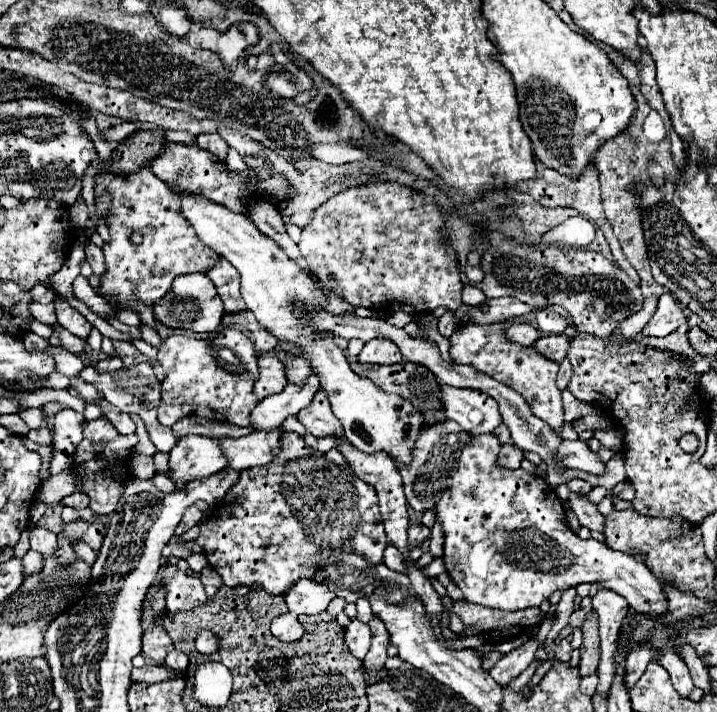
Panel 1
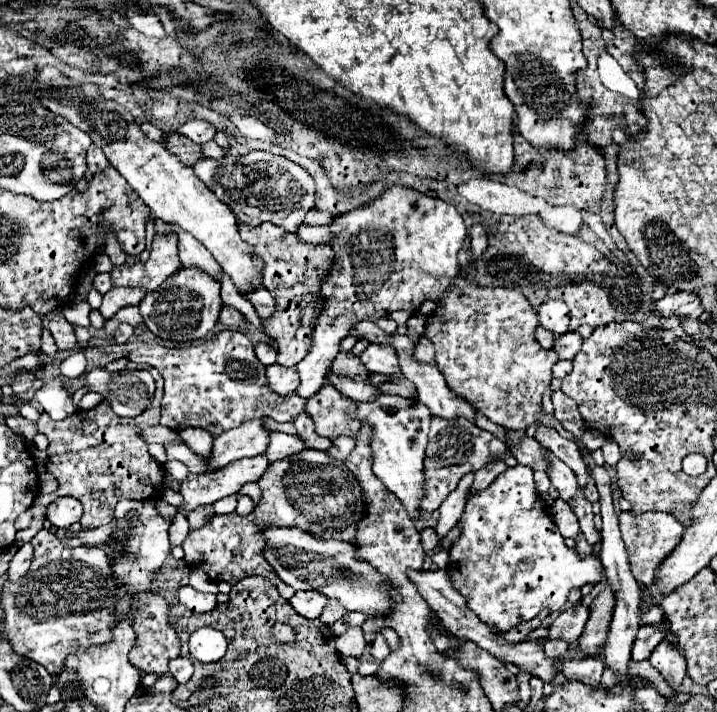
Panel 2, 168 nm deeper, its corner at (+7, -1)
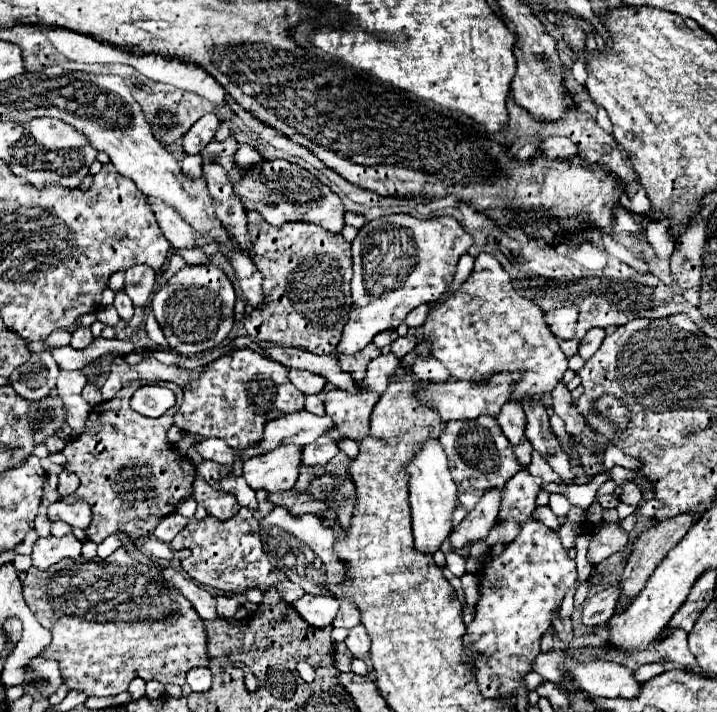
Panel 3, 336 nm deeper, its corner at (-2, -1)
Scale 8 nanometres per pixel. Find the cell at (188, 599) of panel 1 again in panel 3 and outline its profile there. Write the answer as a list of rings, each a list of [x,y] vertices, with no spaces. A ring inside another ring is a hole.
[[[216,597],[216,609],[218,609],[218,615],[220,617],[226,617],[226,619],[232,619],[236,615],[236,611],[244,605],[244,597]]]

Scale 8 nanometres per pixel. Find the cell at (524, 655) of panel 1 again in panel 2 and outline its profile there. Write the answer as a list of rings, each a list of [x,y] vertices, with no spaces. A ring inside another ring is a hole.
[[[581,603],[561,611],[561,615],[547,627],[547,637],[543,637],[543,643],[549,639],[563,639],[567,643],[575,643],[587,623],[589,611]]]

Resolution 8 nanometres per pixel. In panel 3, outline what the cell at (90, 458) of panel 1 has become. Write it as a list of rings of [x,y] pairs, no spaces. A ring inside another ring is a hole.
[[[134,381],[122,387],[110,401],[104,401],[98,407],[94,407],[92,415],[88,417],[86,431],[82,433],[82,437],[68,443],[64,449],[64,455],[68,459],[66,469],[76,473],[82,481],[78,491],[74,493],[74,499],[86,501],[92,507],[92,523],[84,529],[84,533],[86,533],[86,539],[96,545],[114,533],[124,533],[132,541],[150,537],[156,525],[160,523],[160,519],[164,519],[168,513],[174,513],[180,501],[192,497],[192,483],[196,477],[196,467],[192,471],[192,463],[188,461],[188,457],[184,457],[166,437],[168,429],[174,425],[172,417],[182,404],[183,390],[182,387],[172,382],[160,383],[171,389],[176,396],[175,405],[166,415],[162,415],[160,419],[148,419],[144,415],[136,415],[136,411],[130,409],[130,397],[136,391],[136,387],[142,385],[140,381]]]

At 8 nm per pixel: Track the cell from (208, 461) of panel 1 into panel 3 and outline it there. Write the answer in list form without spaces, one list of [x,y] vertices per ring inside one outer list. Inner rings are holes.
[[[308,411],[300,413],[288,413],[282,415],[264,427],[264,441],[256,447],[264,451],[272,451],[278,445],[296,443],[296,445],[308,445],[314,443],[318,437],[326,435],[330,429],[334,429],[334,423],[328,415],[312,415]]]

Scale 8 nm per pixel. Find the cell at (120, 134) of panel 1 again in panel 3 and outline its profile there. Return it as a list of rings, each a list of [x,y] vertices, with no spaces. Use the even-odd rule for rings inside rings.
[[[184,155],[182,171],[188,177],[202,177],[202,157],[200,155]]]

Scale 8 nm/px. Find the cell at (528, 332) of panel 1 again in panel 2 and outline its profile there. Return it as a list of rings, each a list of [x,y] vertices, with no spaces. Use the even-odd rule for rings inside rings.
[[[537,327],[537,329],[535,329],[535,339],[537,339],[537,343],[539,343],[541,347],[545,347],[545,349],[551,349],[551,347],[553,347],[553,341],[555,341],[553,333],[547,331],[547,329],[543,329],[543,327]]]

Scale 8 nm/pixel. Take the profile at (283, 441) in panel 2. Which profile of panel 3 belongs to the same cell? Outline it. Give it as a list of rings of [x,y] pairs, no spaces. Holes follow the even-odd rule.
[[[328,435],[320,437],[316,443],[310,443],[304,447],[304,465],[326,465],[334,455],[338,455],[338,439],[332,439]]]

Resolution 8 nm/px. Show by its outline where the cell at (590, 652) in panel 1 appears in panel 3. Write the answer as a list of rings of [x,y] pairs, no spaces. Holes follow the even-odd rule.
[[[678,515],[678,517],[674,517],[674,519],[656,523],[652,529],[648,529],[642,537],[636,539],[632,557],[630,557],[630,561],[626,563],[624,573],[622,573],[622,581],[620,581],[622,597],[620,597],[620,601],[618,601],[616,611],[626,609],[626,605],[640,593],[640,589],[644,587],[644,583],[648,581],[648,577],[654,573],[654,569],[660,565],[660,561],[668,555],[668,551],[670,551],[672,547],[676,547],[676,543],[680,543],[680,539],[690,531],[692,523],[696,523],[696,517],[692,517],[692,515]]]

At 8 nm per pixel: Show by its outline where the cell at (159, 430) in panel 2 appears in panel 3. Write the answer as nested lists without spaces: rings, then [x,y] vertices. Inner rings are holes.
[[[204,439],[202,443],[198,443],[196,445],[196,449],[198,449],[198,453],[204,457],[204,459],[212,459],[212,461],[216,461],[216,463],[220,463],[220,465],[232,465],[234,463],[234,459],[236,459],[236,455],[238,455],[238,451],[236,449],[232,449],[232,447],[228,447],[224,441],[220,441],[220,439]]]

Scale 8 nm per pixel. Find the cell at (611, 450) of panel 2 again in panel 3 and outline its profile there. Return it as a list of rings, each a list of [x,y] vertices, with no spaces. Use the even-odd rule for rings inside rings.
[[[628,481],[628,483],[622,485],[622,495],[620,495],[620,499],[622,499],[622,503],[628,503],[628,505],[632,505],[632,507],[638,507],[638,505],[642,503],[642,491],[638,489],[636,483]]]

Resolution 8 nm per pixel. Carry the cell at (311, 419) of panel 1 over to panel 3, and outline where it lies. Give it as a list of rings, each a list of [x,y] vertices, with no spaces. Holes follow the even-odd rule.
[[[340,389],[326,391],[326,415],[332,417],[336,429],[354,441],[362,441],[370,431],[370,413],[380,399],[376,393],[348,393]]]

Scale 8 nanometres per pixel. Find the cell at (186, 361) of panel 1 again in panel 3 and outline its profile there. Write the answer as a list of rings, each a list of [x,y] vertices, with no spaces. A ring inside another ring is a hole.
[[[252,349],[232,351],[208,363],[204,375],[184,387],[184,401],[174,415],[174,425],[186,433],[226,439],[236,449],[252,447],[262,439],[268,419],[304,409],[304,393],[292,387],[288,371],[288,367],[264,359]]]

